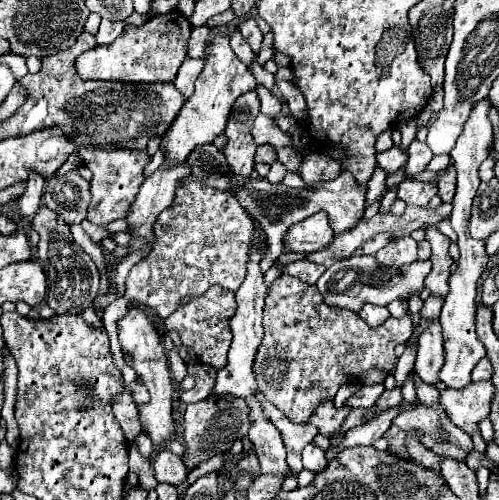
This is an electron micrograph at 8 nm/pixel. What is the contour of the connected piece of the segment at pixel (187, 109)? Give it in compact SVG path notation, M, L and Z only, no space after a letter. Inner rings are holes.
M213 35L209 39L205 59L203 59L205 67L203 67L199 79L195 81L195 93L183 105L177 119L169 127L167 135L163 137L161 147L167 151L165 165L183 163L197 145L211 143L213 137L221 135L225 131L231 107L237 101L237 97L247 91L253 91L257 87L257 81L255 81L253 73L249 71L249 67L243 67L243 63L239 63L239 59L235 59L235 53L229 47L229 39L231 39L229 35Z

